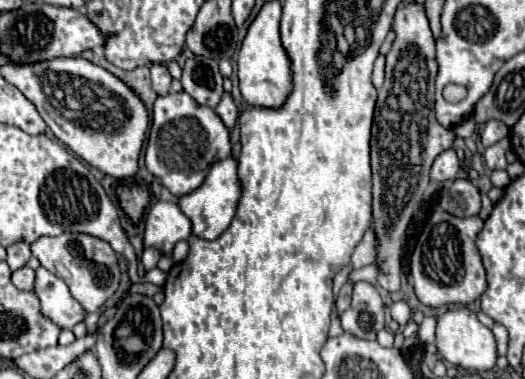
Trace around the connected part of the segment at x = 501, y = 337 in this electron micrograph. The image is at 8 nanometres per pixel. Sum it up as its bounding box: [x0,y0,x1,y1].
[492,323,508,355]

